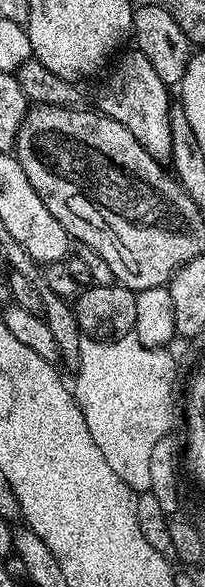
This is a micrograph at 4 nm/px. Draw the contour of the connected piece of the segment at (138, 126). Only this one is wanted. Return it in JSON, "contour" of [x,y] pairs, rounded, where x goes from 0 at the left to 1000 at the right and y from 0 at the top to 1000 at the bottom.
{"contour":[[[634,87],[561,111],[561,119],[522,131],[502,145],[502,160],[483,165],[478,191],[517,199],[571,203],[590,216],[610,216],[746,264],[780,278],[810,276],[834,264],[834,187],[844,174],[824,160],[824,147],[746,121],[746,107],[707,101],[707,94],[673,87]]]}

